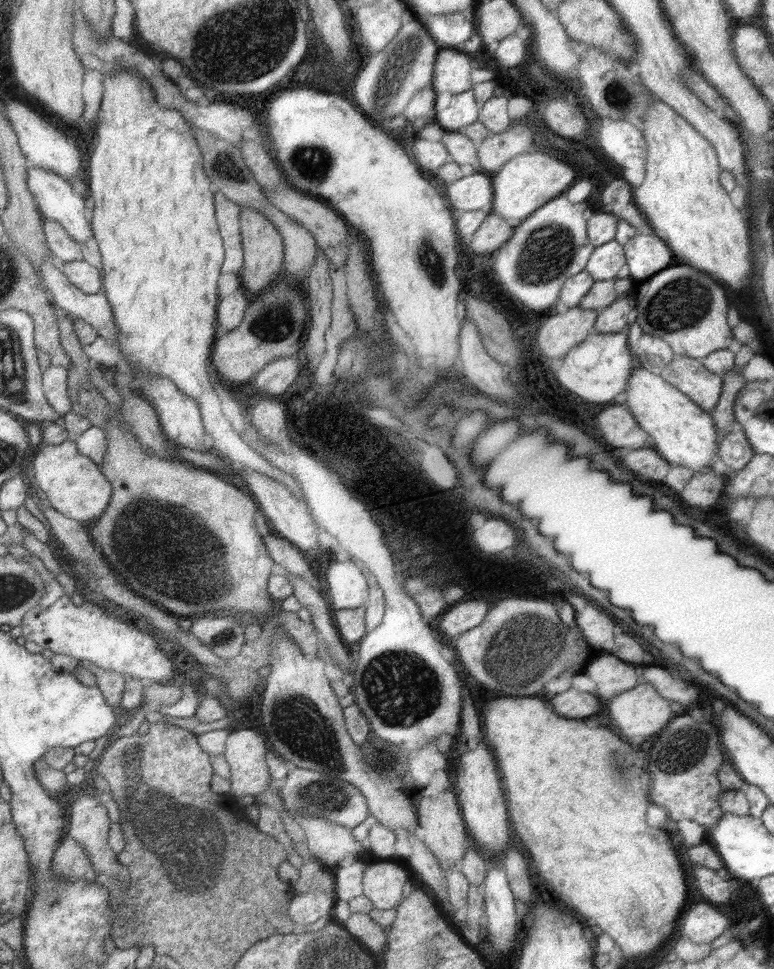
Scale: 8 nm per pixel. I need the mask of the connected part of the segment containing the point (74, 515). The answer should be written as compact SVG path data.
M65 440L57 446L41 444L33 458L33 472L35 484L45 492L49 506L75 522L87 522L101 516L113 494L111 482L101 474L99 466L87 456L79 454L77 444L71 440Z

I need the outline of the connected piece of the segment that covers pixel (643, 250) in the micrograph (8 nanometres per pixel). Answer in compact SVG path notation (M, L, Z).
M625 220L617 222L617 234L613 240L625 248L627 266L631 270L631 278L635 280L651 278L673 258L671 250L659 236L637 234L637 228Z

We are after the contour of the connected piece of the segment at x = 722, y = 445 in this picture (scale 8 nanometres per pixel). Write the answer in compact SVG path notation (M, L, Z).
M739 428L737 432L733 434L727 434L721 442L719 442L719 448L717 448L717 456L721 458L721 462L733 470L743 470L745 464L753 458L755 450L749 448L747 444L747 438L743 434L743 430Z

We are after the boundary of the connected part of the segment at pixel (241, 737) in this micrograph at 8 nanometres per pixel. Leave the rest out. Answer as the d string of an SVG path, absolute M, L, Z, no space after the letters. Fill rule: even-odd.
M233 730L225 742L225 760L231 770L231 790L229 796L259 796L265 792L273 778L269 776L265 754L269 746L263 742L261 734L253 730Z

